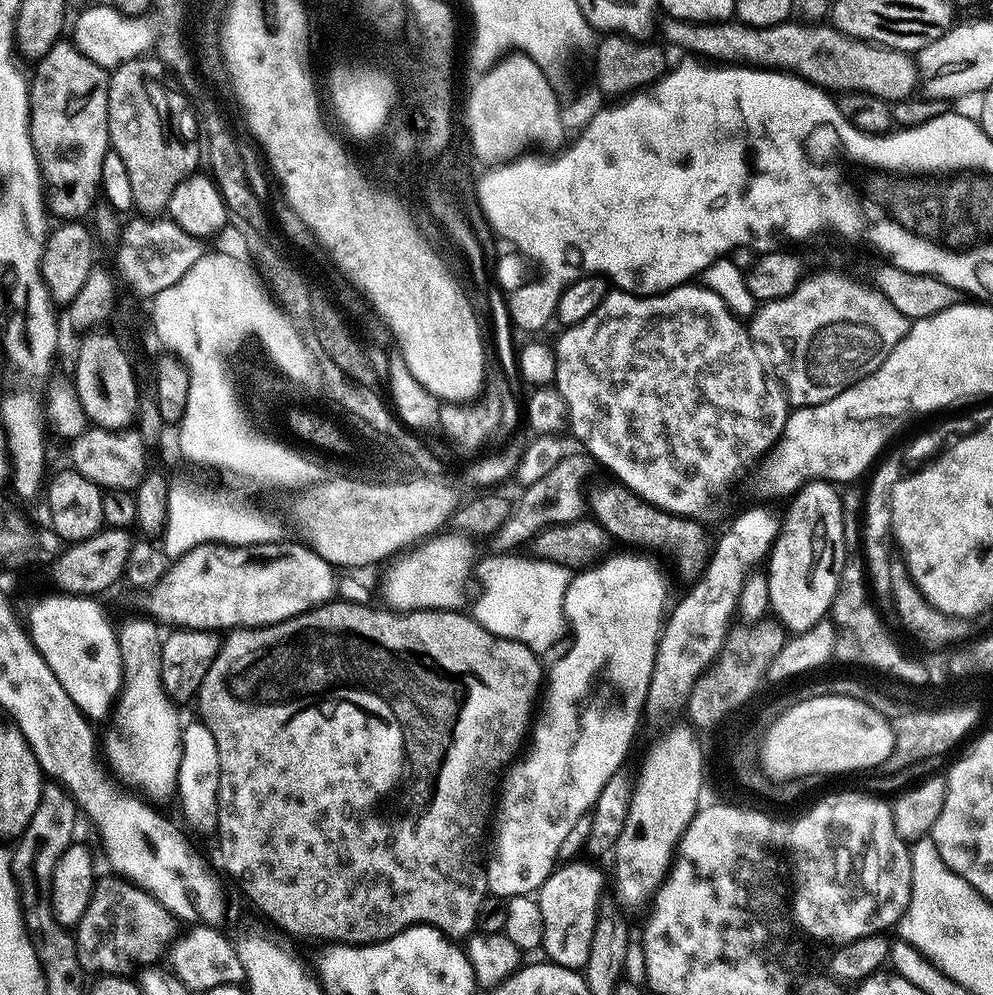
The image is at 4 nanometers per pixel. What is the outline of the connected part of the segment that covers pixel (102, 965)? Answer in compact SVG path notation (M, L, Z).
M115 874L97 879L96 890L74 929L78 958L88 974L124 974L131 964L152 966L157 963L160 951L167 949L177 935L177 917L167 912L153 898L134 886L129 880L122 880Z

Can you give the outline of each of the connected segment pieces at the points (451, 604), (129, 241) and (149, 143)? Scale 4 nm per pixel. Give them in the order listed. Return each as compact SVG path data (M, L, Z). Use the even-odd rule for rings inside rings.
M437 534L422 546L413 547L403 553L400 565L388 580L388 598L397 612L419 612L421 608L456 610L464 598L464 586L474 572L472 560L473 541L463 534L444 536Z
M137 215L137 220L132 220L123 225L120 229L120 243L118 253L120 252L120 268L124 271L125 281L129 285L140 284L140 288L160 288L166 290L166 286L174 286L198 258L202 258L206 251L205 241L198 236L186 234L182 226L178 226L174 221L167 218L149 218L147 215Z
M157 58L120 64L111 69L108 77L108 143L126 165L126 175L134 190L134 205L144 214L163 213L178 182L197 171L192 160L199 164L202 160L202 152L192 152L192 148L180 144L176 108L180 108L185 93L179 87L171 88L167 80L169 73Z

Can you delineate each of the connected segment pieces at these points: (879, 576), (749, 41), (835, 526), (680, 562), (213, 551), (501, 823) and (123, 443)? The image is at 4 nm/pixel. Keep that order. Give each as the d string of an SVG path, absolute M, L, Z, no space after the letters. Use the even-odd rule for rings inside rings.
M889 451L871 469L872 481L866 484L864 494L864 511L862 513L862 551L864 553L864 566L868 573L869 581L874 585L874 592L877 597L890 598L890 604L900 611L900 620L921 640L924 644L933 644L938 648L949 640L949 645L957 645L959 642L971 641L977 635L975 619L967 616L948 616L945 612L937 612L932 605L924 599L920 593L894 594L890 597L892 587L892 575L890 562L898 556L898 549L892 535L892 495L894 486L904 479L906 467L904 460L898 453ZM877 592L877 593L876 593ZM879 595L879 596L878 596Z
M664 14L659 17L658 32L660 28L665 45L673 44L688 52L684 54L708 62L723 62L728 66L739 62L744 66L765 70L783 70L801 76L832 94L865 92L881 100L895 102L909 99L915 93L915 88L917 91L920 84L919 65L909 53L847 36L828 22L792 23L785 22L765 28L755 28L739 22L695 24Z
M811 480L795 492L790 503L792 506L788 514L784 514L782 518L780 536L773 542L772 551L768 554L766 575L770 586L771 615L789 633L797 634L810 630L831 613L840 585L846 545L842 530L842 502L837 485L826 480Z
M608 478L605 484L596 484L586 492L586 508L590 513L591 519L597 520L606 529L609 537L613 541L621 540L624 546L640 546L636 544L650 544L660 546L664 540L672 547L672 552L676 555L676 564L684 572L699 574L704 571L704 565L708 562L710 555L710 536L706 533L705 525L699 520L689 520L686 516L675 516L669 512L664 512L660 508L655 508L650 502L646 502L638 494L634 494L626 485L617 482L615 479Z
M273 542L227 548L200 545L169 565L168 573L151 591L151 615L164 626L172 624L168 626L175 626L180 630L196 628L199 632L216 632L220 628L265 628L309 612L320 604L327 604L337 595L338 576L333 565L327 564L307 543L288 543Z
M620 550L617 556L608 554L595 566L577 571L569 579L566 598L564 599L564 619L570 629L572 645L566 656L561 658L547 669L546 683L542 688L542 699L538 704L538 711L534 716L534 723L530 729L530 739L526 744L526 751L503 773L498 785L498 803L494 808L494 832L496 828L496 841L491 841L490 855L486 860L488 869L488 891L493 897L511 898L514 896L532 896L539 893L540 887L546 882L546 878L557 867L561 859L560 847L568 840L568 835L576 828L580 819L587 817L596 804L598 794L602 794L602 786L610 782L610 774L625 767L624 759L632 748L632 739L636 736L636 727L640 724L640 716L645 715L644 703L646 694L650 690L650 680L654 674L656 662L656 648L660 645L660 635L664 630L666 613L670 608L668 602L668 580L664 572L648 556L639 556L636 550Z
M88 426L83 433L71 441L68 456L72 459L71 471L77 472L102 490L127 488L135 490L150 468L149 449L144 447L139 431L113 430Z

